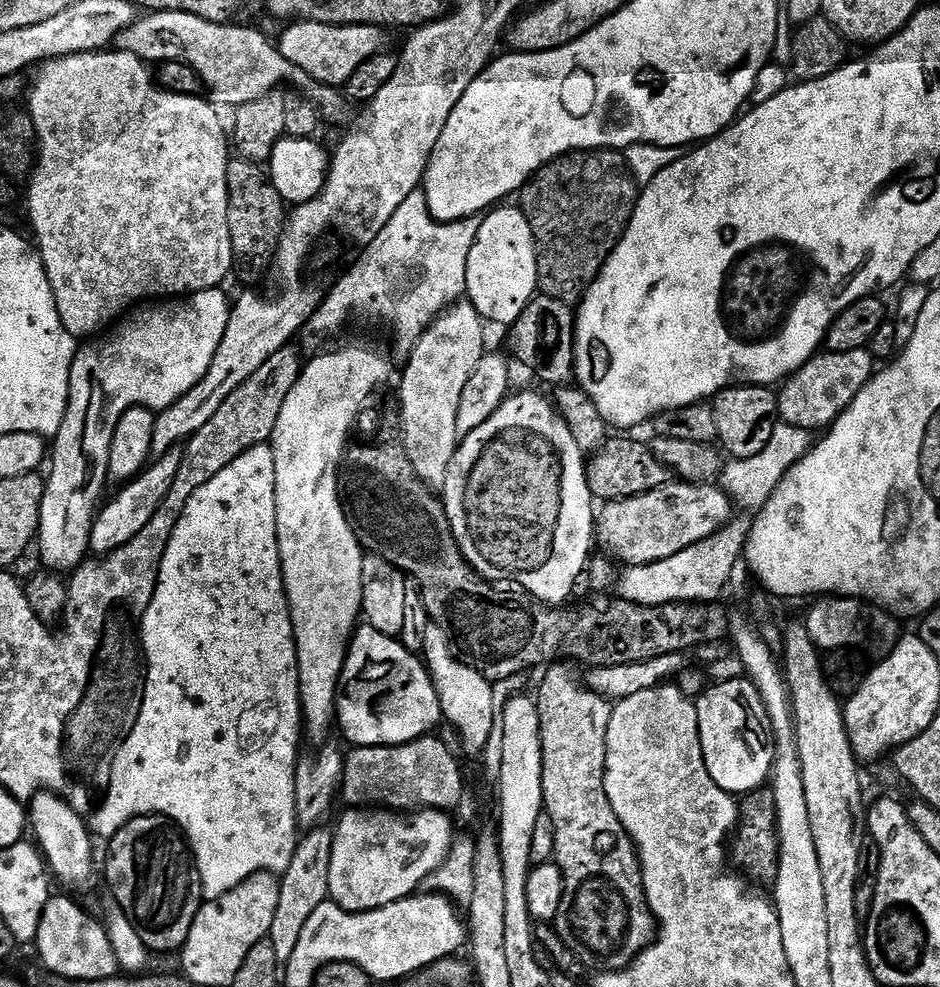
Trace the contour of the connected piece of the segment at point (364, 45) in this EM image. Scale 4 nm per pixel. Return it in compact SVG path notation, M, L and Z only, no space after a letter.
M313 20L292 22L278 39L280 53L320 84L342 86L371 56L385 47L385 33L374 26L334 26Z

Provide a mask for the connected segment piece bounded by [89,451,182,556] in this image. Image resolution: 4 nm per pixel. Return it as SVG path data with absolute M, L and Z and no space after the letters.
M175 451L167 452L166 455L159 457L154 463L147 465L138 477L129 481L114 502L108 506L106 504L99 511L92 525L89 544L89 549L94 554L95 552L98 553L98 556L113 554L124 545L131 543L149 525L150 520L173 488L173 481L176 480L181 459L181 455Z

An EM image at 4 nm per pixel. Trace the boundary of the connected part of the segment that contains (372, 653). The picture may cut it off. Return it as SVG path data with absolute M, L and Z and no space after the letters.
M367 626L357 627L338 693L338 728L344 731L349 745L394 748L435 733L439 724L440 699L423 659L408 652L399 639Z

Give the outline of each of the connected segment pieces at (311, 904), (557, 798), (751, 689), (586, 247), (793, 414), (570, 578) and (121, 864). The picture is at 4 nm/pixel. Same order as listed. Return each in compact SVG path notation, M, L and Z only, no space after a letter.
M312 830L308 836L296 845L296 853L287 871L280 880L280 901L278 914L274 914L274 926L270 926L268 939L271 940L278 958L287 962L294 954L298 940L302 938L302 930L306 930L306 922L318 906L322 906L328 899L328 883L330 882L330 858L332 857L331 831Z
M557 662L547 669L544 681L540 684L540 733L542 734L542 758L544 770L542 784L544 786L544 806L547 819L552 819L552 828L556 831L556 856L554 862L564 876L565 889L574 886L580 876L590 876L604 872L608 874L630 900L640 900L644 886L638 886L640 857L636 855L628 832L618 822L618 814L610 806L610 798L606 798L604 785L604 755L606 754L606 734L610 730L610 718L613 705L598 693L594 693L576 677L577 669L564 662Z
M720 682L715 686L717 688L709 687L696 703L703 761L718 787L732 796L744 798L759 793L772 775L775 745L771 725L762 698L752 683Z
M619 151L574 152L545 164L544 169L524 185L518 196L519 207L530 222L530 230L536 243L539 291L563 304L579 305L603 271L604 264L618 242L624 237L636 209L637 199L637 182L632 177L625 157Z
M868 348L813 356L800 371L787 377L786 383L779 389L779 419L790 426L800 427L809 434L816 434L819 428L831 428L832 423L852 405L856 395L872 379L872 365L874 359Z
M520 392L509 395L493 416L484 425L478 426L469 436L460 440L453 461L446 471L446 480L442 487L442 503L446 510L446 518L452 527L452 533L458 542L464 561L468 563L469 569L473 573L477 572L479 579L484 582L495 582L494 580L509 580L512 584L517 584L516 588L523 590L532 598L545 606L560 606L564 599L572 592L572 587L576 584L576 579L580 575L585 575L590 564L590 557L594 548L594 497L588 485L588 469L586 467L586 454L578 448L578 443L574 442L574 436L570 432L570 426L563 419L553 401L544 396L539 396L536 392Z
M140 816L131 820L116 836L111 837L108 861L104 864L104 876L112 891L115 907L121 908L130 918L138 938L147 944L149 953L179 953L186 938L190 938L190 926L198 918L200 907L206 903L204 886L200 880L200 864L197 863L183 832L166 816Z

